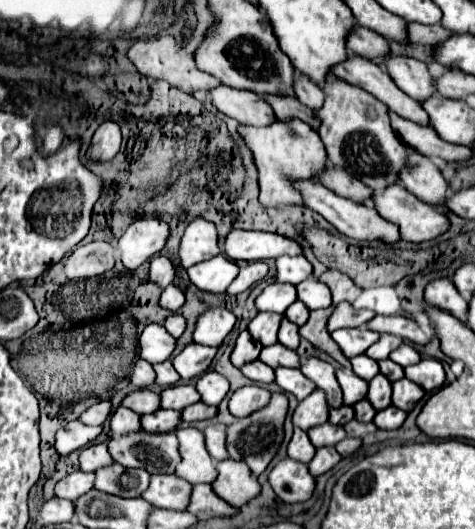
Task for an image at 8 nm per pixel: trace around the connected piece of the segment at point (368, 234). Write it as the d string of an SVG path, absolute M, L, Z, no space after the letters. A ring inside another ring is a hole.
M302 179L302 181L294 181L292 187L298 189L298 193L302 195L302 201L308 209L316 211L318 215L322 215L328 223L332 223L342 235L354 239L354 241L374 241L374 239L382 239L386 243L394 243L400 239L398 235L398 227L384 221L376 209L368 207L368 205L362 205L362 203L354 203L354 201L348 201L346 197L338 197L334 195L330 189L326 189L324 185L316 183L316 179Z

